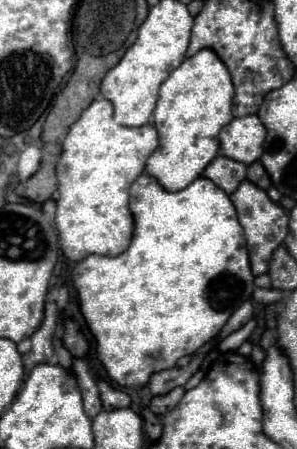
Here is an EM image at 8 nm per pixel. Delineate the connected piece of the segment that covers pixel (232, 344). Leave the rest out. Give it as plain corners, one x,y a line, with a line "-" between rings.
255,319
249,320
243,327
224,338
218,345
221,352
237,351
243,342
248,340
257,323

